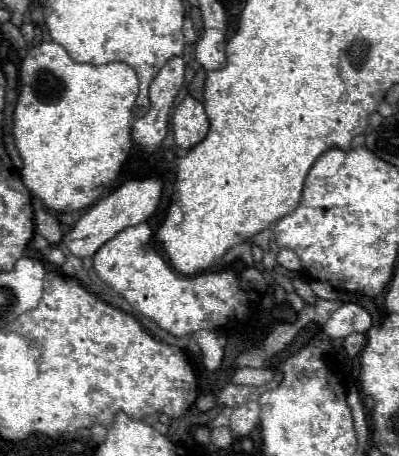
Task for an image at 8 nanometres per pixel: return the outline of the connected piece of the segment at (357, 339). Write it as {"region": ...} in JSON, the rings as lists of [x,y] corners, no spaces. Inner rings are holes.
{"region":[[[355,332],[343,340],[343,348],[347,350],[349,356],[357,356],[361,352],[363,344],[365,344],[365,334],[361,334],[361,332]]]}

